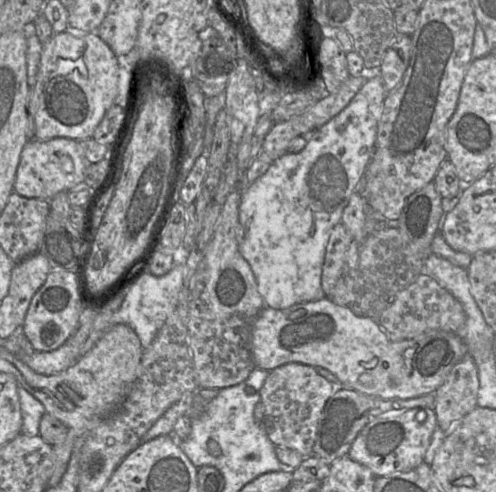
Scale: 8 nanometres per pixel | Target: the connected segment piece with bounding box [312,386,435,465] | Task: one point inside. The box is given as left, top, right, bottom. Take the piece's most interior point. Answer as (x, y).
(347, 412)

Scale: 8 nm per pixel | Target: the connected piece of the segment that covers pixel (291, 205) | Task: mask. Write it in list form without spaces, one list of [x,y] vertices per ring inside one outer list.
[[[377,75],[368,79],[351,102],[339,114],[330,119],[322,127],[315,130],[311,135],[300,135],[308,137],[308,143],[302,151],[298,153],[287,152],[282,157],[275,160],[264,175],[252,184],[245,184],[243,187],[239,206],[240,241],[238,242],[238,246],[241,255],[249,263],[254,273],[258,291],[266,307],[282,310],[298,304],[317,301],[325,297],[321,286],[321,277],[327,244],[334,226],[342,222],[343,211],[348,205],[351,195],[358,191],[363,175],[374,155],[378,122],[383,112],[385,96],[386,89],[382,77]]]

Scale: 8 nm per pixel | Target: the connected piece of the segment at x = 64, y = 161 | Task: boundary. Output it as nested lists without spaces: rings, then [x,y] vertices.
[[[66,137],[49,140],[28,139],[18,164],[13,192],[25,198],[50,201],[56,194],[70,191],[84,181],[88,162],[79,141]]]

